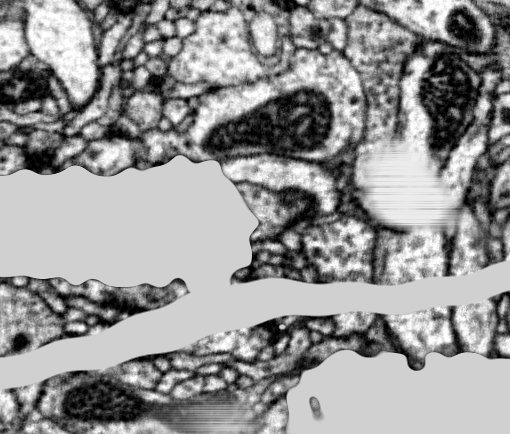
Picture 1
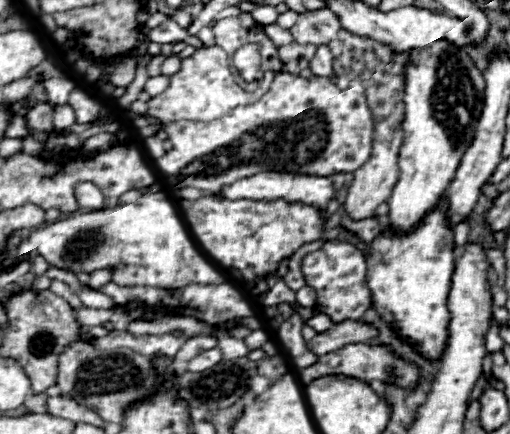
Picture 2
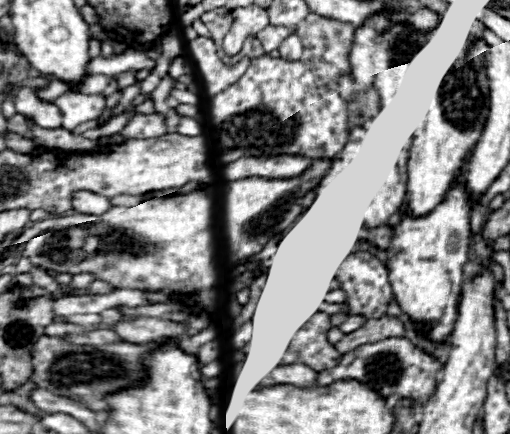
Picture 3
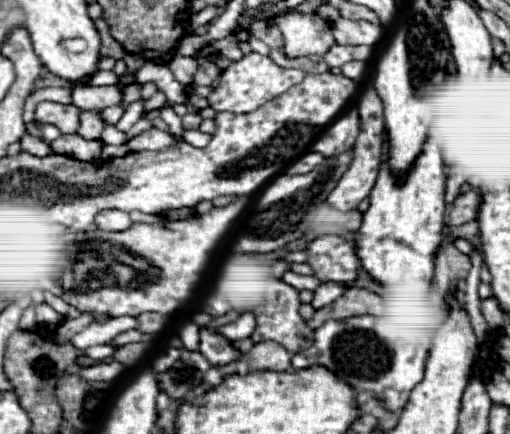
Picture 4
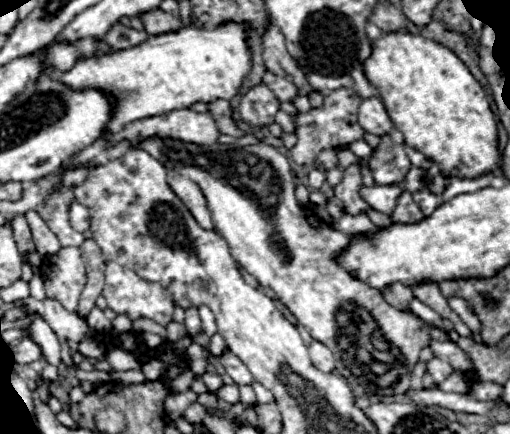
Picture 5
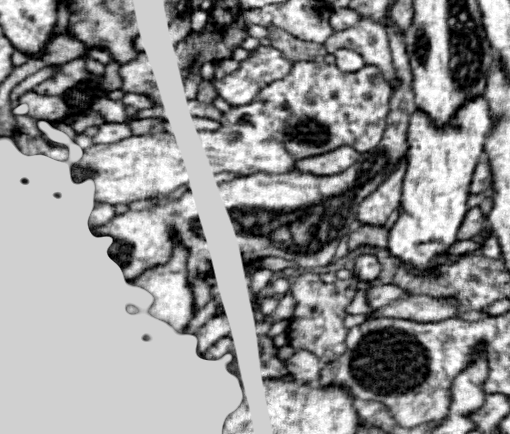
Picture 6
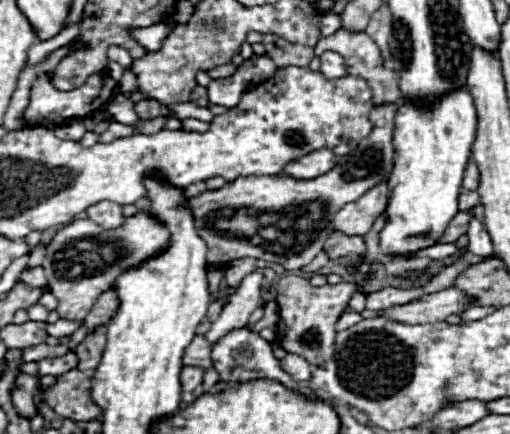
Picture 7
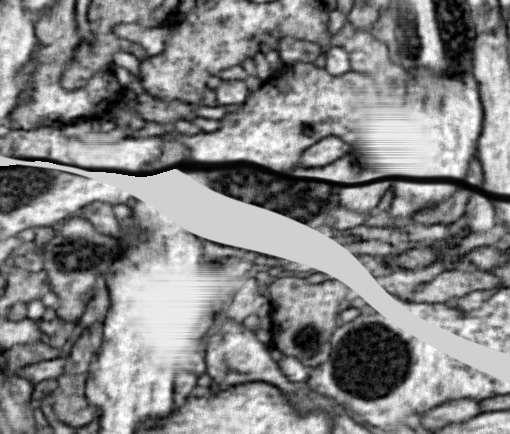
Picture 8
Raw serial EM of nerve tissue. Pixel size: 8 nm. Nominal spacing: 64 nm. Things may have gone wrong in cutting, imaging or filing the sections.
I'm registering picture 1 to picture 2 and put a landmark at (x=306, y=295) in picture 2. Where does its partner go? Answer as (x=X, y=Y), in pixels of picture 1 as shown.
(x=313, y=269)

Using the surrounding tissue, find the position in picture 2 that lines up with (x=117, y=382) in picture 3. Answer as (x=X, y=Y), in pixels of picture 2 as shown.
(x=123, y=386)

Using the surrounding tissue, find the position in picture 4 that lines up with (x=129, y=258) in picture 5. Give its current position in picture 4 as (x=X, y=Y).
(x=290, y=95)

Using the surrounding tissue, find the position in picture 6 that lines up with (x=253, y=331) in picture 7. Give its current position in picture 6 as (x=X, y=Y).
(x=264, y=329)

